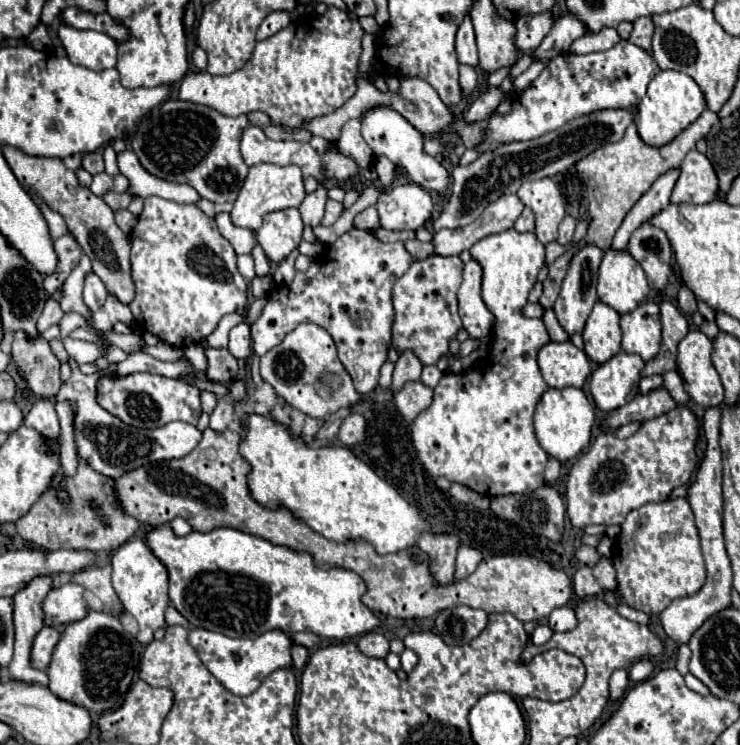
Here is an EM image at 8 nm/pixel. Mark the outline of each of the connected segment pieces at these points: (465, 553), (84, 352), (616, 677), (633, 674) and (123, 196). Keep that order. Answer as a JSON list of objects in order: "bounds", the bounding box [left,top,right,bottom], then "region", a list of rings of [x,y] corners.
[{"bounds":[456,544,482,578],"region":[[[462,544],[460,550],[458,550],[458,558],[456,558],[456,578],[466,578],[470,576],[476,566],[480,564],[482,560],[482,552],[476,550],[474,546],[468,546],[468,544]]]},{"bounds":[62,338,102,364],"region":[[[62,338],[62,344],[64,344],[66,352],[78,364],[94,362],[94,360],[98,360],[102,356],[102,346],[96,346],[92,342],[82,342],[82,340],[74,340],[74,338]]]},{"bounds":[610,668,628,700],"region":[[[620,668],[620,670],[616,670],[610,676],[610,698],[612,700],[622,698],[622,694],[626,692],[626,688],[628,688],[628,670]]]},{"bounds":[629,658,654,682],"region":[[[642,658],[635,662],[629,669],[629,676],[635,682],[641,682],[651,676],[654,665],[649,658]]]},{"bounds":[103,191,134,213],"region":[[[111,191],[103,196],[103,200],[114,213],[126,209],[133,198],[134,195],[129,194],[128,192],[116,193]]]}]

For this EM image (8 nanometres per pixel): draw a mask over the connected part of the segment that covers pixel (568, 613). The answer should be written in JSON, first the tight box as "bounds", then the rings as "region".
{"bounds":[548,606,576,632],"region":[[[568,606],[556,608],[556,610],[552,610],[550,616],[548,616],[548,626],[550,626],[554,632],[568,632],[568,630],[576,628],[576,614],[574,614],[572,608],[568,608]]]}

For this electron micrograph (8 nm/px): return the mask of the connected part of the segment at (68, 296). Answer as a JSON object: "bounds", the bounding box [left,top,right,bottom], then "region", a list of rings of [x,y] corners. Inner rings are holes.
{"bounds":[60,256,92,322],"region":[[[82,256],[78,266],[72,270],[72,274],[68,276],[68,280],[62,286],[62,298],[60,298],[60,306],[64,312],[78,312],[82,314],[88,322],[92,320],[92,314],[88,308],[84,308],[84,300],[82,300],[82,286],[84,280],[88,276],[88,272],[92,272],[92,264],[88,262],[88,256]]]}

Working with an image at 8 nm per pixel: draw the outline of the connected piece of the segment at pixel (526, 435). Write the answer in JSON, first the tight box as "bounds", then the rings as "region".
{"bounds":[412,228,550,498],"region":[[[510,228],[482,238],[470,248],[470,254],[482,266],[482,299],[495,317],[491,347],[504,352],[500,352],[500,356],[496,356],[490,364],[490,369],[484,369],[482,374],[476,371],[462,375],[446,372],[434,388],[434,402],[430,404],[430,408],[426,408],[412,422],[412,442],[422,466],[432,478],[444,476],[450,482],[458,482],[482,496],[494,498],[502,494],[520,494],[526,490],[536,490],[544,482],[544,466],[548,462],[548,454],[544,452],[544,448],[540,448],[536,440],[532,416],[536,402],[548,390],[548,384],[544,382],[536,362],[536,352],[540,346],[550,342],[550,336],[542,320],[526,318],[522,314],[522,306],[526,304],[528,292],[536,284],[536,276],[544,266],[544,244],[536,240],[534,232],[516,232],[514,228]]]}

